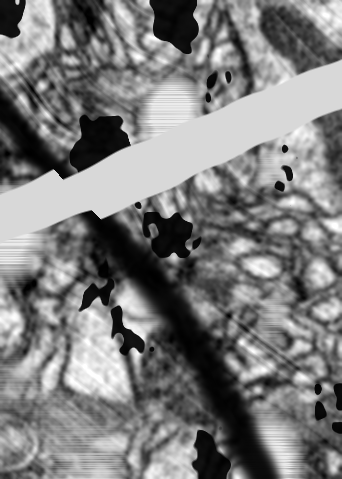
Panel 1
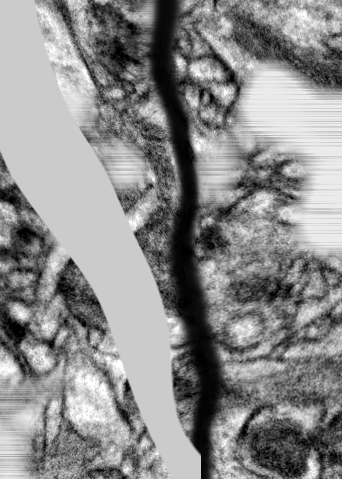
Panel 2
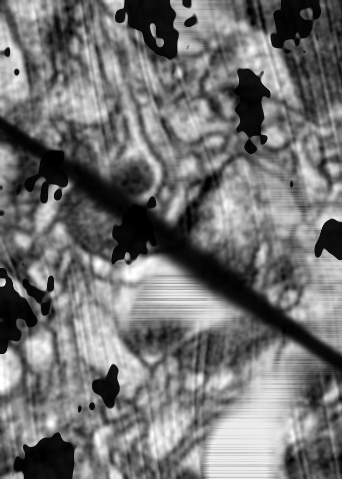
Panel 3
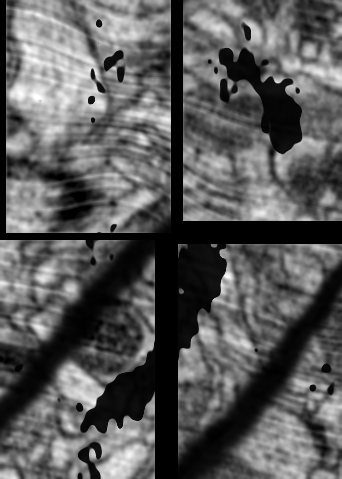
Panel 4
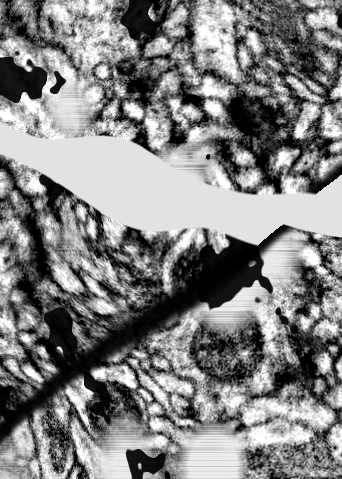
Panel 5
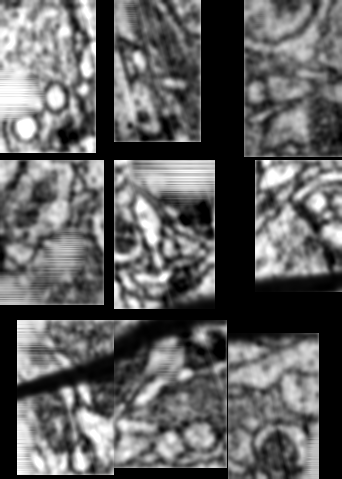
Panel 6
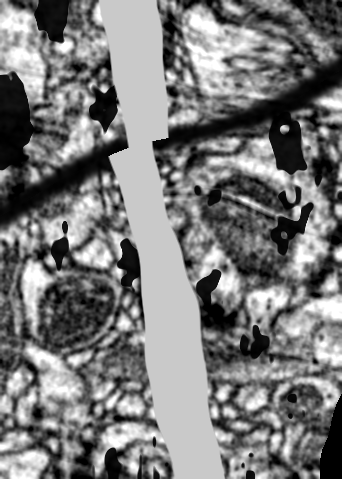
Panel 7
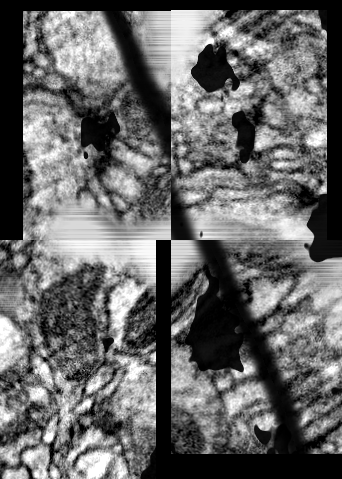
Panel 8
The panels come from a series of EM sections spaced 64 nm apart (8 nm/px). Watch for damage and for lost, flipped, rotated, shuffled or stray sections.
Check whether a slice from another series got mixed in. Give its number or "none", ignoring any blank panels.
none

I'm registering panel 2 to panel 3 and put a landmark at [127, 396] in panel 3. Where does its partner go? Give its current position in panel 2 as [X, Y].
[114, 464]

